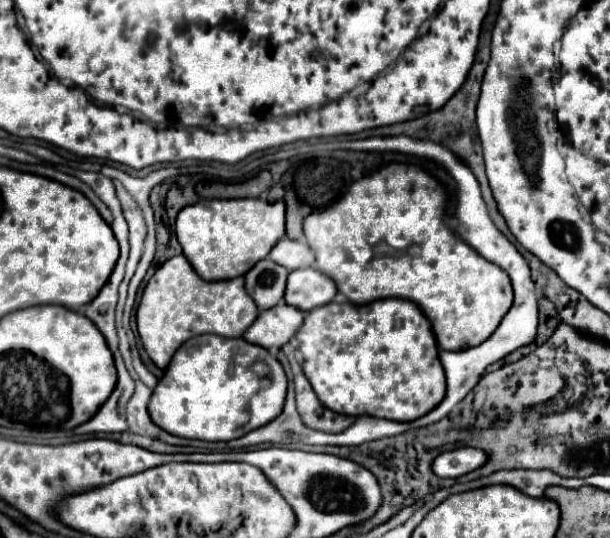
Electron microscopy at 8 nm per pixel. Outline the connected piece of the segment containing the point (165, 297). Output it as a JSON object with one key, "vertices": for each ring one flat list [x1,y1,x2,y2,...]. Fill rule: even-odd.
{"vertices":[[183,254,167,260,147,282,135,314,137,332,149,358,163,370,175,350,185,340,197,334,211,332,229,338,243,336,245,328,249,328,259,314,253,298,245,294,243,284,245,282,241,282,241,276,231,280,207,282,195,274]]}

